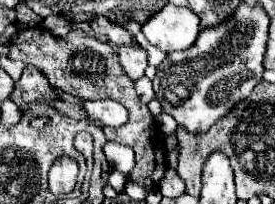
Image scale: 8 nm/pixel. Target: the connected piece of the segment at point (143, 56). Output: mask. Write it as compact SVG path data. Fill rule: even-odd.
M131 41L129 45L119 45L117 55L119 55L121 67L133 81L143 77L143 71L147 67L147 51L137 41Z

